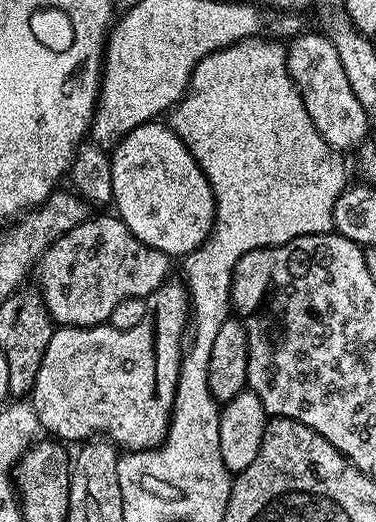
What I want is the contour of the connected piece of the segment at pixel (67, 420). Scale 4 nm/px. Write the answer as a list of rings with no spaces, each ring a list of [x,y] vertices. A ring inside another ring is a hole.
[[[164,283],[157,292],[151,292],[147,296],[148,313],[146,314],[146,318],[142,318],[142,322],[138,326],[134,326],[134,330],[118,330],[107,323],[98,324],[94,328],[60,326],[53,331],[50,342],[46,346],[46,354],[42,354],[42,366],[38,366],[38,378],[34,380],[34,386],[30,393],[30,401],[32,400],[32,404],[30,404],[31,411],[36,413],[41,429],[45,433],[53,432],[53,434],[48,434],[51,434],[60,442],[69,442],[68,440],[83,442],[101,436],[111,440],[117,449],[129,452],[143,452],[146,448],[159,448],[163,444],[164,439],[168,437],[168,425],[173,413],[172,403],[176,400],[176,387],[178,386],[178,378],[180,377],[180,362],[182,359],[182,345],[185,343],[186,333],[190,328],[188,289],[183,283],[172,283]]]

